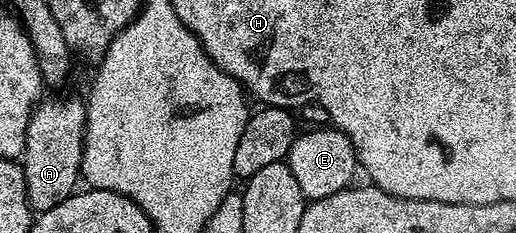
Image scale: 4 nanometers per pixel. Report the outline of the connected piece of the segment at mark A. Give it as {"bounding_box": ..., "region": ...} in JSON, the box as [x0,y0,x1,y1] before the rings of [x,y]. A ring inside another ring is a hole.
{"bounding_box":[21,99,87,212],"region":[[[47,99],[36,106],[27,126],[21,166],[32,212],[47,211],[75,194],[83,170],[83,129],[87,126],[87,105],[79,99]]]}

